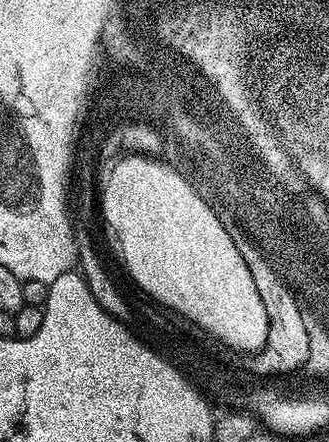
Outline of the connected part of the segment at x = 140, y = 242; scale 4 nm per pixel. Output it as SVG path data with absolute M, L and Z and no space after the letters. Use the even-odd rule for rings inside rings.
M149 155L119 161L118 167L114 167L105 179L100 209L118 242L118 251L122 254L127 273L151 295L147 296L155 304L195 323L223 348L243 353L263 350L270 323L248 265L240 257L220 218L175 167L169 167L161 159L151 159Z

